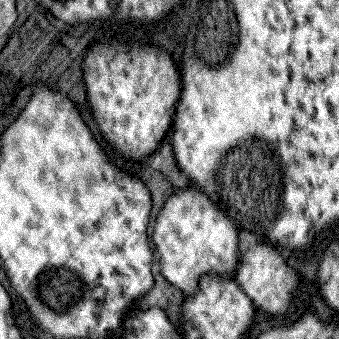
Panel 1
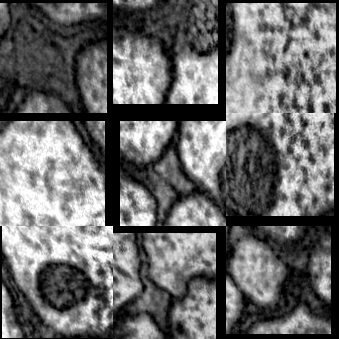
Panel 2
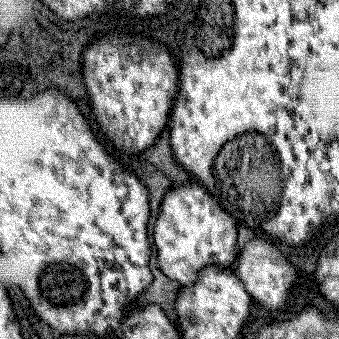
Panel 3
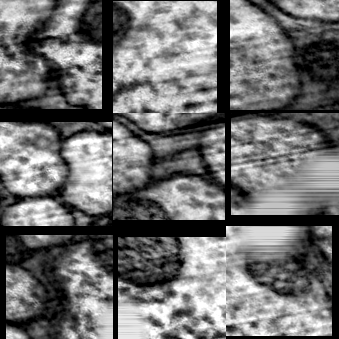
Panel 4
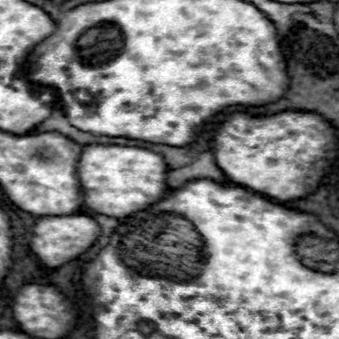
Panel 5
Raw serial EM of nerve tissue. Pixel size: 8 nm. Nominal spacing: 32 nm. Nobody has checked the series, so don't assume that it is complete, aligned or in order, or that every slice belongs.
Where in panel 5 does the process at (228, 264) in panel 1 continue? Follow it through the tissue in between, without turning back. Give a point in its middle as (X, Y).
(120, 182)

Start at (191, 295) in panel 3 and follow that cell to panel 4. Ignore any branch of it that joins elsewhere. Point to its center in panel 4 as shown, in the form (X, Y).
(13, 149)

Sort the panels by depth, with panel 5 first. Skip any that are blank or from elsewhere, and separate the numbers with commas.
5, 4, 3, 2, 1

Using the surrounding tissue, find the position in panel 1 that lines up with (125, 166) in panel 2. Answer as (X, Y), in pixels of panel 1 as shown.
(119, 158)

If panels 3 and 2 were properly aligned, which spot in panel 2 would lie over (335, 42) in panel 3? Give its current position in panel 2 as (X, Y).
(331, 44)

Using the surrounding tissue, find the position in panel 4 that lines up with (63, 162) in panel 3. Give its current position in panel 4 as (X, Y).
(212, 77)

